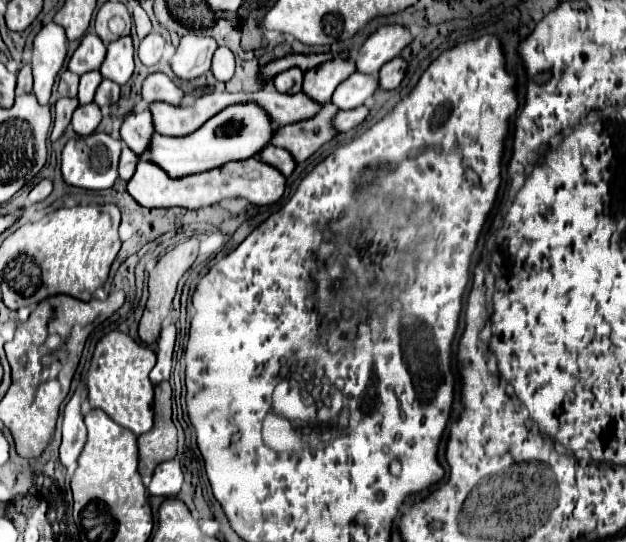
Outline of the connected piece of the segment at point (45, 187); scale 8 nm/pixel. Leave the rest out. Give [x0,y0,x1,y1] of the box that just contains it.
[29,179,53,203]

